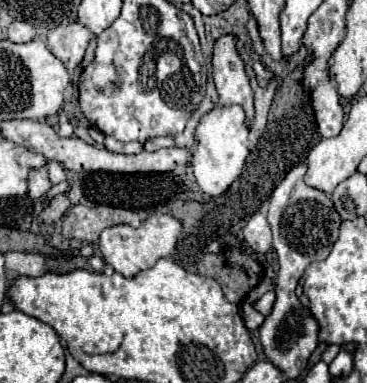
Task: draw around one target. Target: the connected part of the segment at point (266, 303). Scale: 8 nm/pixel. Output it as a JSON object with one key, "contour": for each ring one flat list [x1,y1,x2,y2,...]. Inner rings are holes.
{"contour":[[267,291,261,299,257,299,257,301,253,303,253,307,255,307,261,315,269,315,271,309,273,309,273,301,275,301,275,293,273,293,273,291]]}

